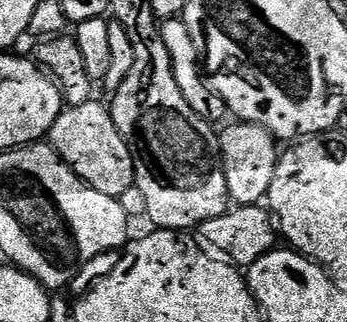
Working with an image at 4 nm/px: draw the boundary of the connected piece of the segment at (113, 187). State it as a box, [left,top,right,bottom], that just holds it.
[50,100,136,199]

